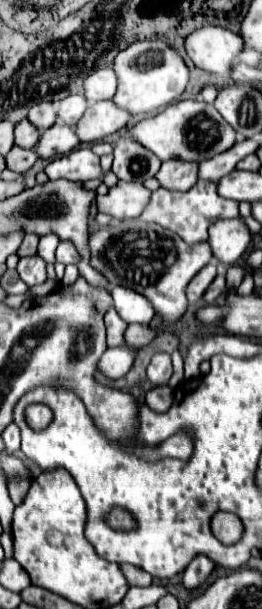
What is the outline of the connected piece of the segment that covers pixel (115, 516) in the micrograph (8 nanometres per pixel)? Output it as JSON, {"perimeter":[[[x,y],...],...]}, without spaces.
{"perimeter":[[[119,507],[108,514],[106,521],[116,529],[132,529],[135,525],[132,515]]]}

